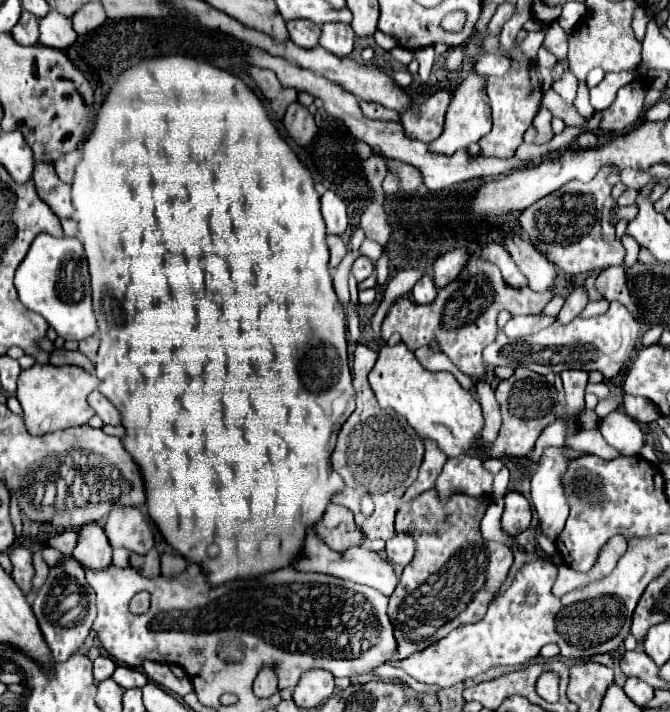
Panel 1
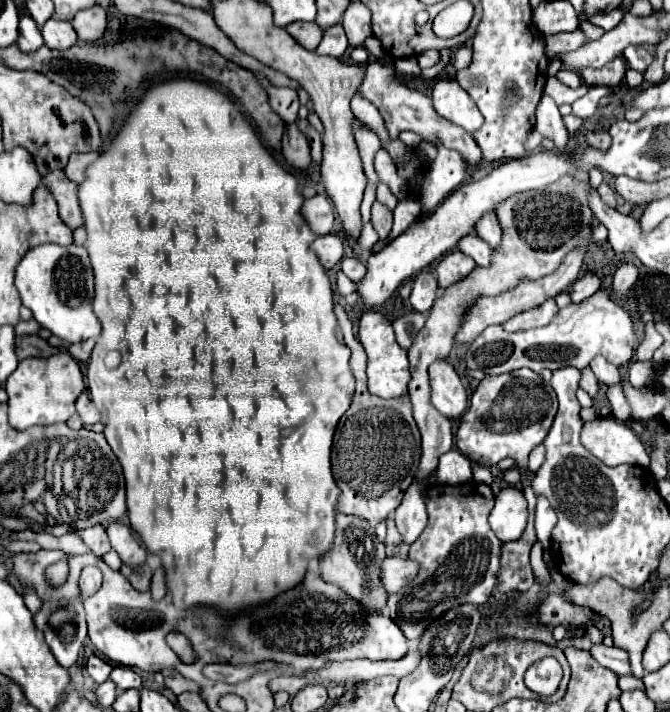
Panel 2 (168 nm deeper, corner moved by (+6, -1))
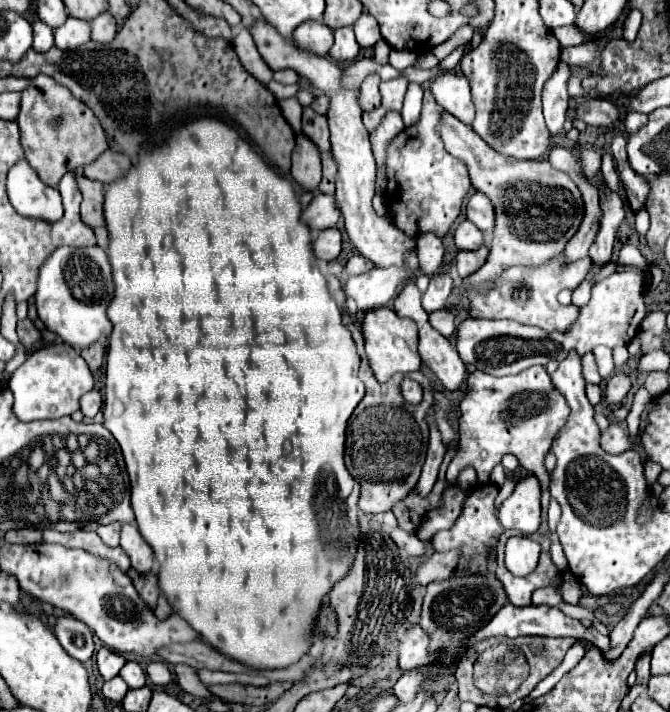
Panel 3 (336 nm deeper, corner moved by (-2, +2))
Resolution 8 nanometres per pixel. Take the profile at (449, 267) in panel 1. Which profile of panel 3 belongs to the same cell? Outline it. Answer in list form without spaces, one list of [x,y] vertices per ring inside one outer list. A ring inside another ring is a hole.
[[[482,246],[476,252],[458,252],[458,256],[456,256],[458,276],[466,278],[466,276],[474,274],[486,262],[486,256],[488,256],[488,246]]]

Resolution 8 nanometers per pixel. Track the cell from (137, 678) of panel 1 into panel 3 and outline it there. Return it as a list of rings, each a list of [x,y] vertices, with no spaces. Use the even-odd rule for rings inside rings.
[[[126,662],[124,668],[120,670],[120,676],[124,678],[124,682],[130,688],[140,688],[146,684],[146,672],[142,670],[142,666],[138,662]]]

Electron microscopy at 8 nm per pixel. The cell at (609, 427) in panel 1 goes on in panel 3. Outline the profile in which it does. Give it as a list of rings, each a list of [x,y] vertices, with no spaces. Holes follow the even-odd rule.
[[[610,424],[606,430],[600,430],[600,446],[608,454],[622,454],[634,448],[634,444],[636,440],[620,424]]]

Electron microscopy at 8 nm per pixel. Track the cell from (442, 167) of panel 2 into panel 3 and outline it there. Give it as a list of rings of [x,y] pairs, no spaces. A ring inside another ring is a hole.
[[[432,232],[420,234],[416,238],[416,246],[418,246],[418,254],[420,254],[420,270],[426,276],[432,276],[438,266],[442,264],[442,254],[444,254],[444,246],[442,246],[442,238],[438,238]]]

